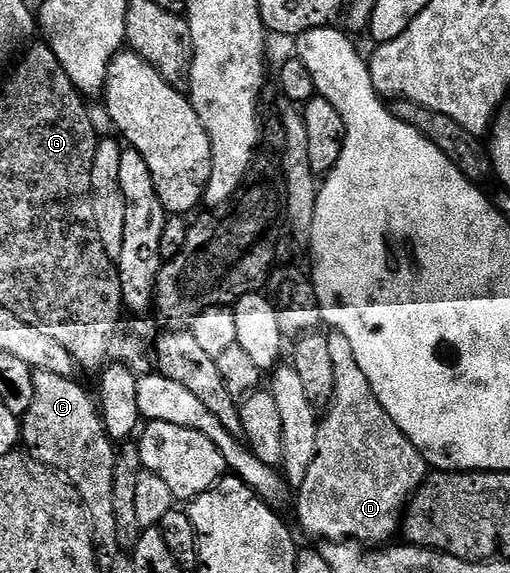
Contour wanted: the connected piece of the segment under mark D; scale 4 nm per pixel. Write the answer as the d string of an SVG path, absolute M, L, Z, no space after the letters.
M335 330L327 333L330 342L330 354L334 361L334 390L332 391L332 402L328 405L323 413L320 429L318 430L318 446L314 454L314 462L310 462L310 471L306 474L306 482L302 482L302 486L298 489L300 496L296 500L296 516L300 519L300 524L312 536L321 536L324 542L355 542L365 546L384 546L389 543L388 539L392 535L399 533L402 528L402 517L404 509L408 507L410 497L420 489L420 484L424 481L424 477L429 475L430 465L425 460L424 455L414 446L414 442L410 442L410 438L406 438L406 434L402 434L402 430L394 422L394 418L390 418L390 414L386 414L386 410L382 406L382 402L378 402L378 398L374 394L374 390L370 386L370 378L366 378L366 374L362 374L362 366L358 366L358 358L354 358L354 349L350 346L350 338L346 338L346 334Z

